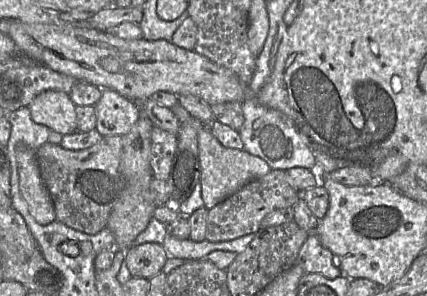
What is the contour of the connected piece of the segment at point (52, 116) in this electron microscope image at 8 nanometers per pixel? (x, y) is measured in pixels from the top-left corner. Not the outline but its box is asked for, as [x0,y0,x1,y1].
[28,91,77,136]

